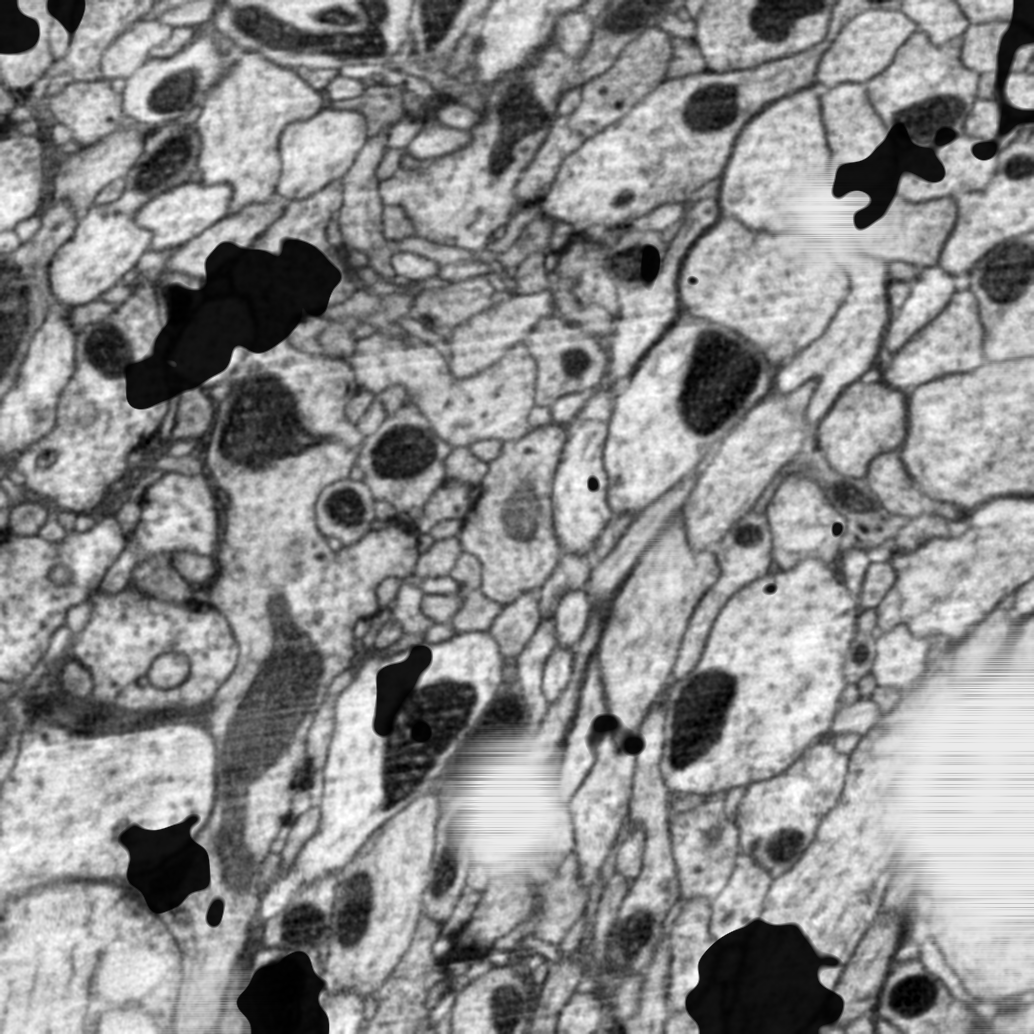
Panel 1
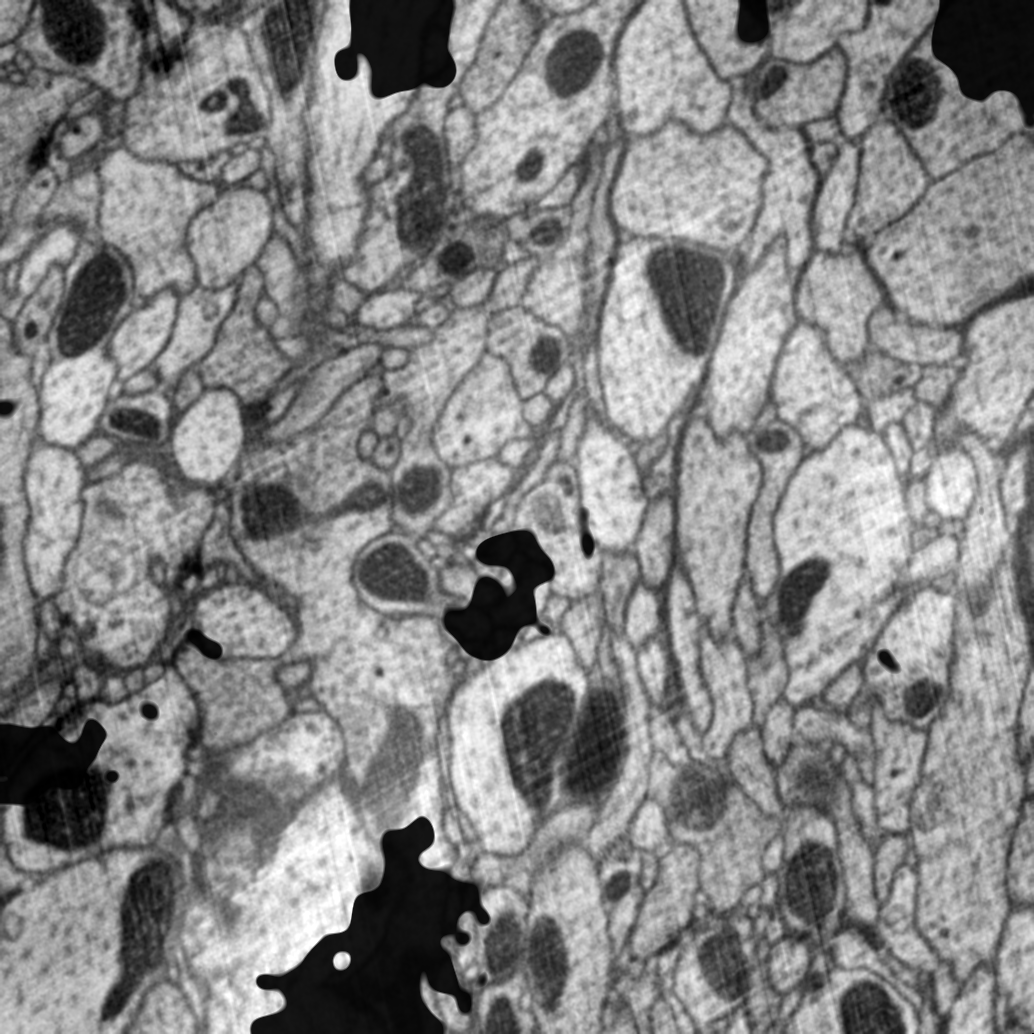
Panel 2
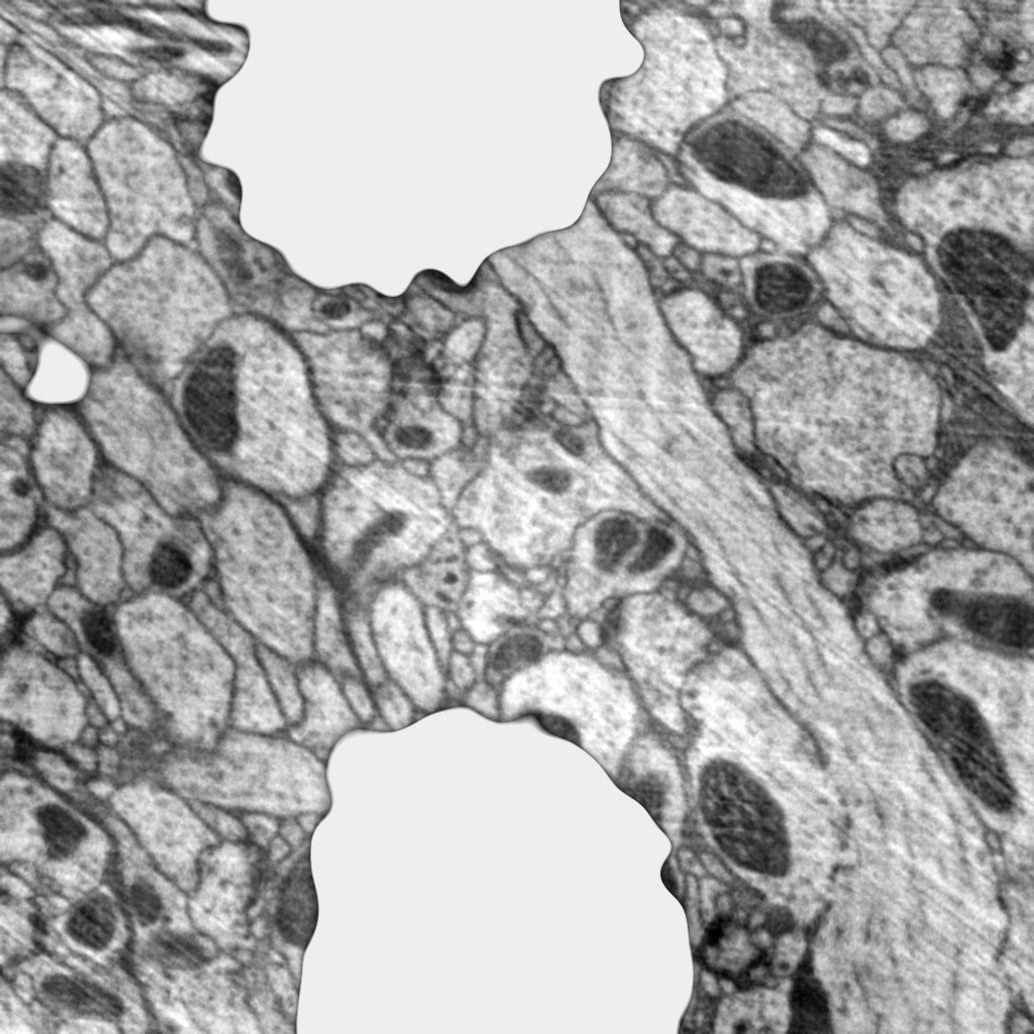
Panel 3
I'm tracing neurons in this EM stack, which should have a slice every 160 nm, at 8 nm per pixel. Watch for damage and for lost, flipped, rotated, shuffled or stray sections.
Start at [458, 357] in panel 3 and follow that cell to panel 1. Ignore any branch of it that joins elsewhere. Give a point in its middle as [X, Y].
[411, 265]

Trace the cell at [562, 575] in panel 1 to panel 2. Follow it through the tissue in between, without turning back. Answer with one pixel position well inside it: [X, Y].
[620, 573]

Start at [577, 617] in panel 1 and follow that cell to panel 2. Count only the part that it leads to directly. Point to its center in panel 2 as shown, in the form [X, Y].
[643, 616]

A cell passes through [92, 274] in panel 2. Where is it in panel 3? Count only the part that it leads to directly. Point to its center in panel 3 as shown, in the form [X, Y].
[726, 158]

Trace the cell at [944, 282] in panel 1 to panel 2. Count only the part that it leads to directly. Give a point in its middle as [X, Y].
[834, 202]

